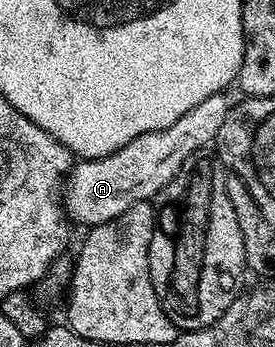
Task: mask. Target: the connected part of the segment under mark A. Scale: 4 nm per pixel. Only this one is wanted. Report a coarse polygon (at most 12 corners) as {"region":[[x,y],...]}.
{"region":[[207,96],[175,124],[78,161],[63,209],[92,228],[156,199],[231,109]]}

